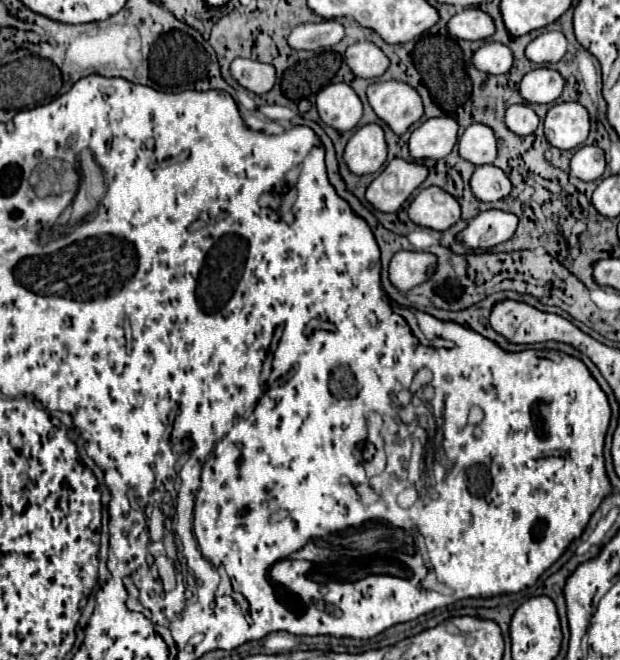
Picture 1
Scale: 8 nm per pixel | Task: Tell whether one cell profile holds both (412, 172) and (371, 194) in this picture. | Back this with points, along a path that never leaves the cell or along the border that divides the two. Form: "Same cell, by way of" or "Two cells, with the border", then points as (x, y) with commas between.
Same cell, by way of (385, 197)

